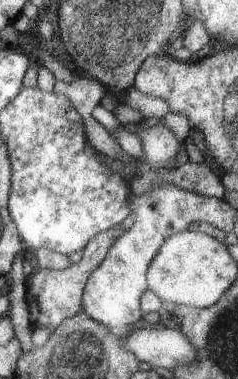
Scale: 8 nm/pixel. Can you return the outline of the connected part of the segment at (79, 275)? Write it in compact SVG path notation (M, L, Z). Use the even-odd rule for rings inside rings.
M108 228L106 232L96 234L94 238L90 238L90 242L82 248L82 258L78 260L78 264L68 266L66 270L38 270L34 274L30 274L28 280L28 290L26 290L26 300L28 300L28 320L32 326L32 332L36 328L44 328L50 326L52 330L66 318L72 318L76 314L82 312L82 294L84 294L84 286L88 276L92 276L92 270L96 270L100 266L100 262L106 258L110 246L124 234L124 228Z

